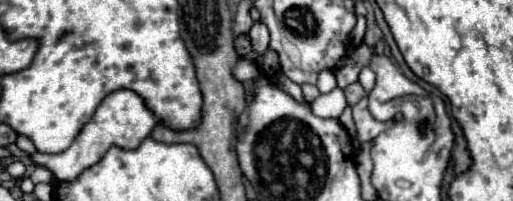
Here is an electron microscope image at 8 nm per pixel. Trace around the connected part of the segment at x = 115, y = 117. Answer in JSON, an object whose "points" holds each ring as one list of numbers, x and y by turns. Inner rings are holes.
{"points":[[115,90,115,92,105,96,105,100,95,110,93,118,83,126,83,130,79,132,75,142,65,152,61,152,61,154,35,152,35,154,31,154,31,160,37,166,49,168,59,182,69,182,69,180,75,180,85,168,97,164,101,160,101,156,105,156,105,152,111,146,137,148,151,134,155,124,157,124,155,114,147,108,145,100,137,92,133,92,133,90]]}

